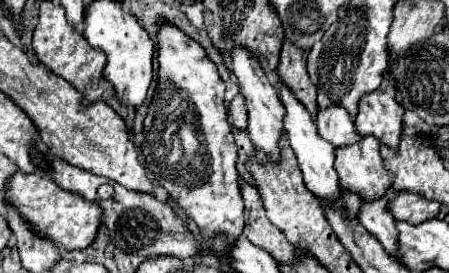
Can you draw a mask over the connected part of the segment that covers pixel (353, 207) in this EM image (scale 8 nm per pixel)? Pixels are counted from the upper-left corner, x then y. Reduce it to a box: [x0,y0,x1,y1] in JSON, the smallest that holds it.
[342,192,362,216]

